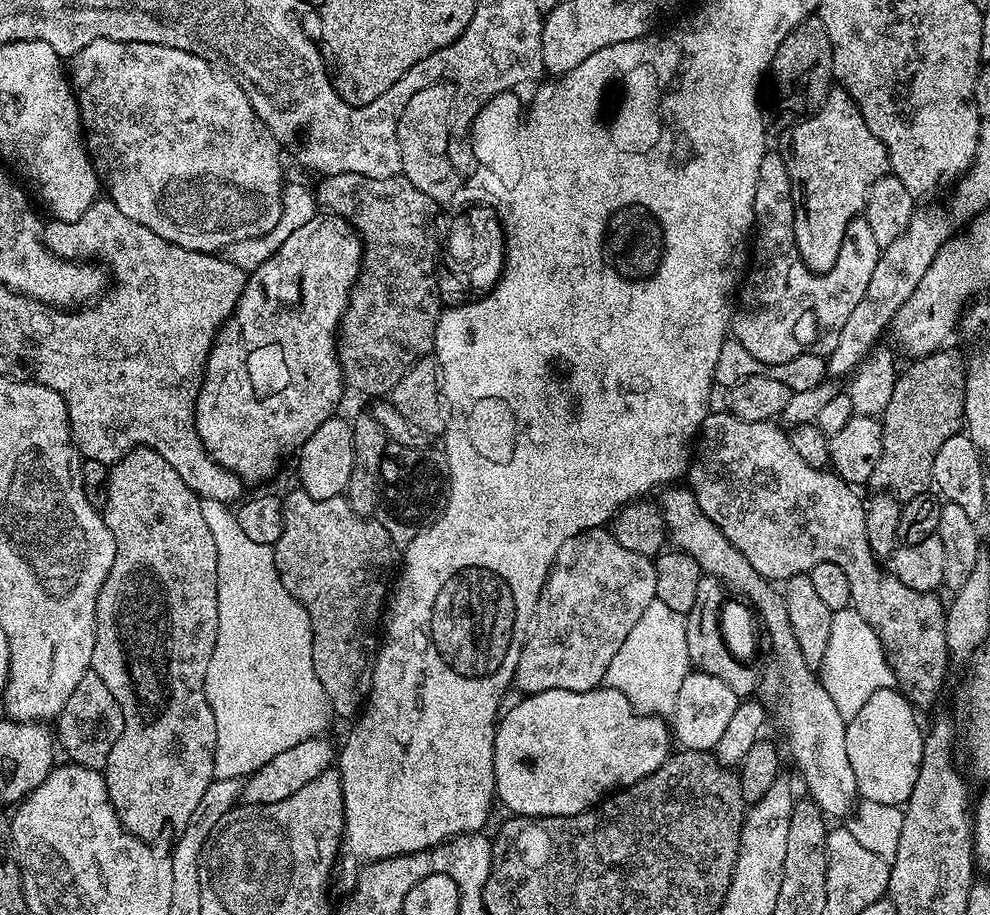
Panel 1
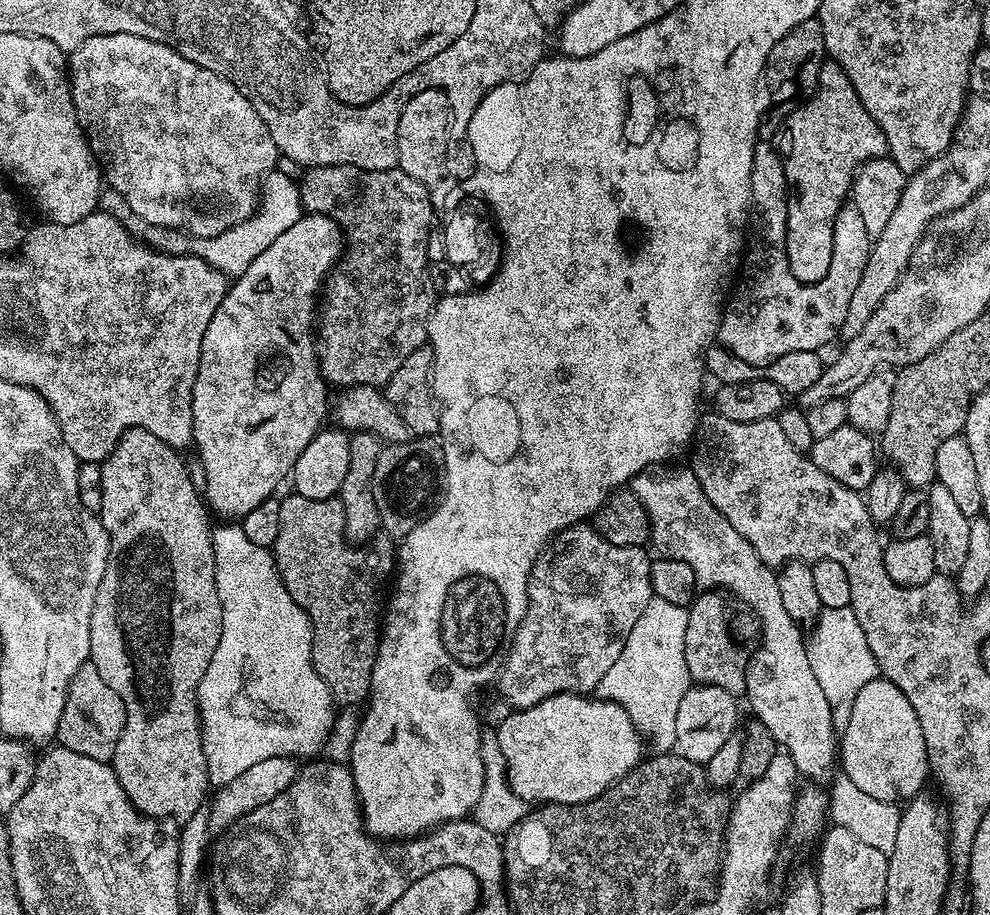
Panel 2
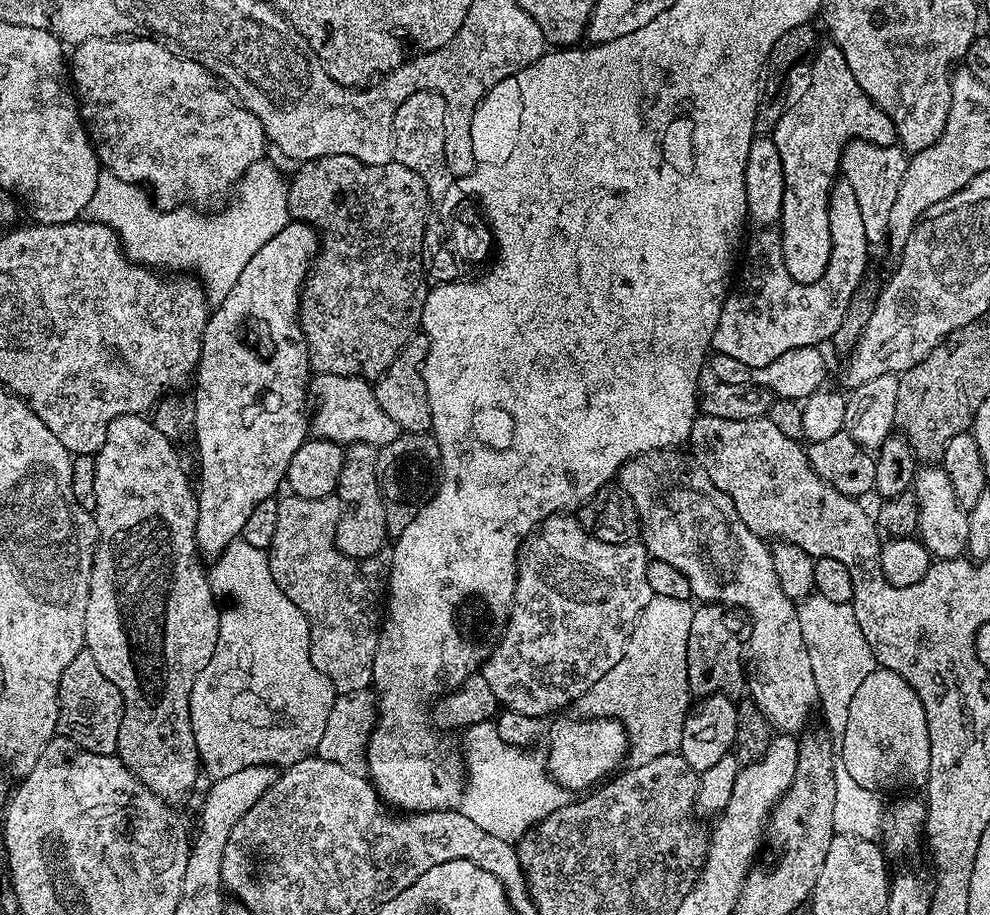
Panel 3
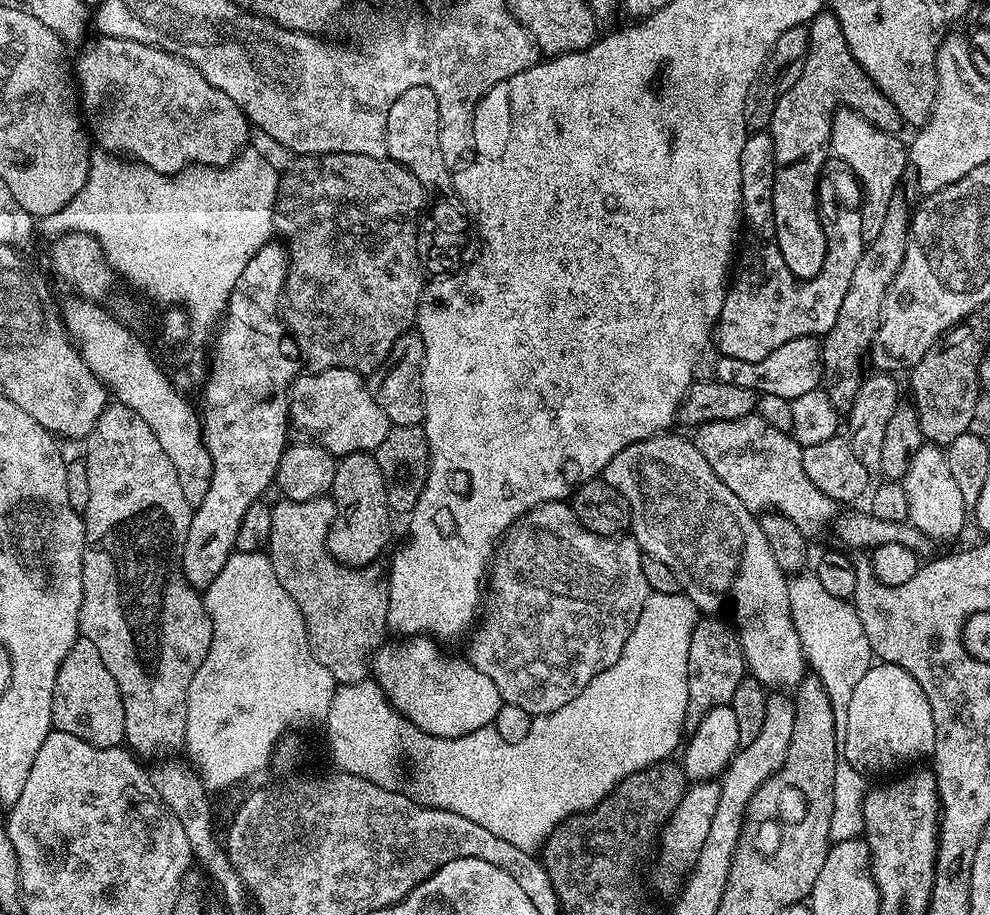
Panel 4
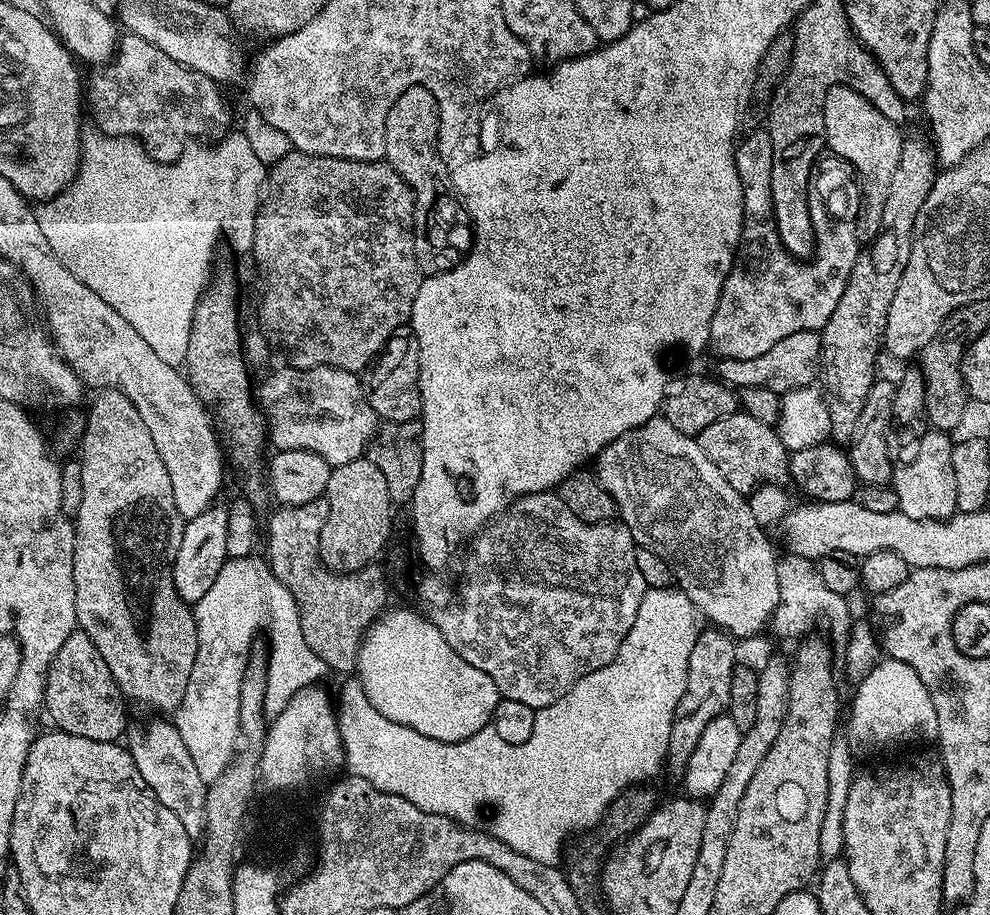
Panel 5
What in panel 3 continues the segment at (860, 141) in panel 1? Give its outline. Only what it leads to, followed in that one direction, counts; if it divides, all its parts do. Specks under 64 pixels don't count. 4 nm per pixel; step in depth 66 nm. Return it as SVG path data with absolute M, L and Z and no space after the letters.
M831 42L821 43L811 57L812 73L808 76L808 85L804 93L793 104L789 103L778 118L776 129L771 138L778 146L778 154L782 158L782 178L784 193L782 194L782 214L780 215L780 241L782 254L786 262L786 270L790 270L790 278L799 284L813 284L826 274L830 262L832 239L828 225L828 203L832 197L832 186L840 172L840 155L853 140L869 140L878 146L893 146L897 143L894 122L884 111L868 97L850 74L850 66L846 66L846 58L842 58L842 50Z

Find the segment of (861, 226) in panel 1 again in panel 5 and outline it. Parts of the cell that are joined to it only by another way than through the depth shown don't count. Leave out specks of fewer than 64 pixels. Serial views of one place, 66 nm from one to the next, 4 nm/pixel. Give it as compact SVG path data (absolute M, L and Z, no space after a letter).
M760 130L750 133L743 140L744 137L736 144L736 165L744 195L744 234L740 237L736 260L732 263L730 274L722 286L722 294L718 298L718 310L714 310L714 318L710 322L708 339L711 351L716 351L717 357L739 360L758 358L758 354L766 354L766 350L772 349L777 342L782 342L782 338L790 338L790 334L823 330L826 322L830 322L834 308L838 306L838 298L842 298L842 290L846 290L846 282L862 251L856 229L856 219L860 216L862 203L862 185L850 161L828 154L812 170L808 187L808 205L812 211L816 250L811 259L805 262L789 254L782 246L776 229L770 190L772 169L770 134L766 130Z

